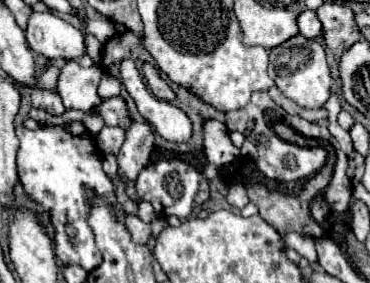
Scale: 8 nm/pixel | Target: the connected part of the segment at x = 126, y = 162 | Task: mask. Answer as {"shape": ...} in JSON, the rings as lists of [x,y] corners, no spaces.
{"shape":[[[133,123],[125,129],[125,143],[117,153],[119,179],[123,183],[135,183],[139,171],[147,165],[153,151],[153,131],[147,123]]]}

